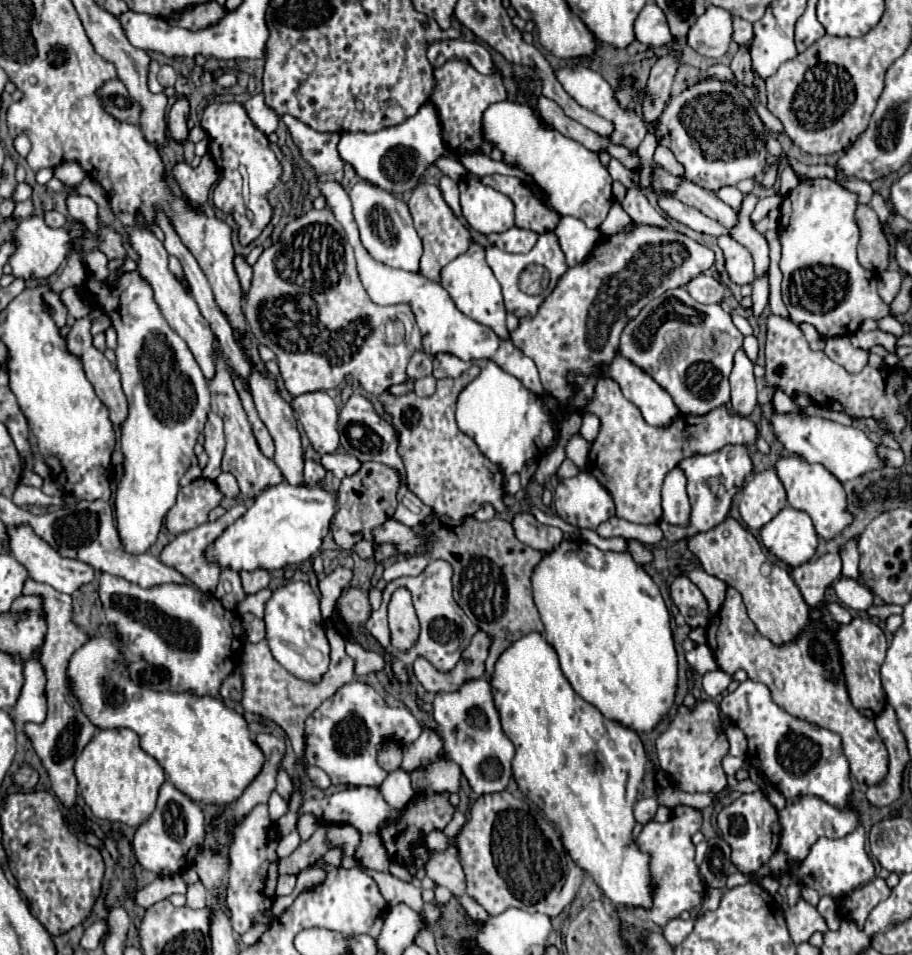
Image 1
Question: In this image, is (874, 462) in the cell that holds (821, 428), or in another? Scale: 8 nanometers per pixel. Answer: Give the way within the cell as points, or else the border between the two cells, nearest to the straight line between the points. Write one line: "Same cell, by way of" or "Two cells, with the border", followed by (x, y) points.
Same cell, by way of (843, 453)

